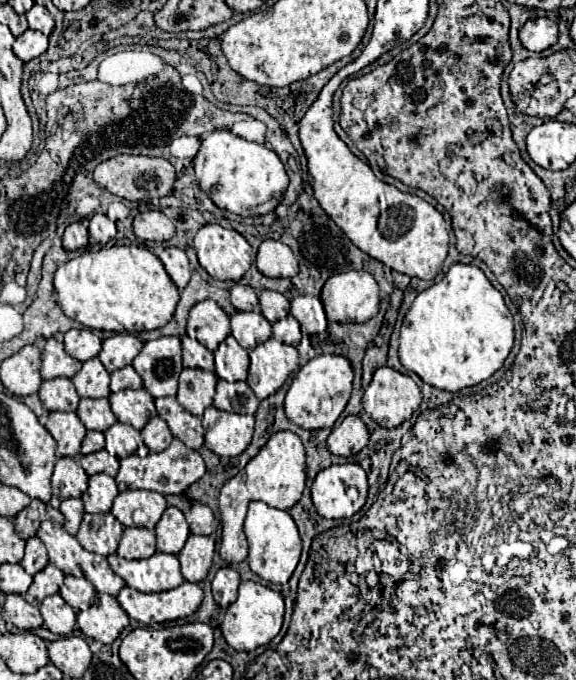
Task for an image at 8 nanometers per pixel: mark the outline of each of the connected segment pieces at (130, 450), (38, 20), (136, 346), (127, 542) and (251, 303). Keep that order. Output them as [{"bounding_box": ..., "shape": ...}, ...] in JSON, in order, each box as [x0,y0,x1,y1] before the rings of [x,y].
[{"bounding_box":[105,421,139,459],"shape":[[[119,421],[105,431],[105,439],[107,439],[105,449],[109,451],[109,455],[115,455],[117,459],[133,455],[139,447],[139,431]]]},{"bounding_box":[25,5,55,37],"shape":[[[33,5],[31,11],[25,13],[27,15],[27,21],[29,21],[29,29],[35,29],[35,31],[41,31],[43,35],[49,37],[49,33],[53,31],[55,27],[55,21],[53,17],[49,15],[49,11],[43,7],[43,5]]]},{"bounding_box":[99,333,143,373],"shape":[[[117,333],[103,341],[99,359],[101,359],[103,367],[111,373],[115,369],[131,365],[131,361],[141,351],[141,347],[143,347],[143,343],[137,337],[133,337],[129,333]]]},{"bounding_box":[117,527,155,559],"shape":[[[127,527],[119,541],[117,555],[125,559],[147,559],[155,551],[155,531],[143,527]]]},{"bounding_box":[231,283,259,311],"shape":[[[235,283],[231,287],[231,303],[239,311],[257,311],[259,309],[255,291],[249,285],[241,285],[241,283]]]}]

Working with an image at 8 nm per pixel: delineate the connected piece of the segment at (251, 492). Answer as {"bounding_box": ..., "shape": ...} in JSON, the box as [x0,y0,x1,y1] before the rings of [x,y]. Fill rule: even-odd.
{"bounding_box":[219,431,305,565],"shape":[[[291,431],[275,433],[265,447],[239,471],[233,479],[229,479],[219,495],[219,511],[223,525],[223,541],[219,547],[221,559],[229,565],[237,565],[247,559],[247,539],[243,533],[243,521],[247,513],[247,505],[251,501],[263,501],[277,509],[291,509],[305,489],[305,449],[301,439]]]}

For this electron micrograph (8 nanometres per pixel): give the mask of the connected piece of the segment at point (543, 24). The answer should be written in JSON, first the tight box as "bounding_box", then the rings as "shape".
{"bounding_box":[519,17,557,53],"shape":[[[549,17],[529,19],[519,29],[519,39],[521,39],[525,49],[541,53],[557,43],[557,23]]]}

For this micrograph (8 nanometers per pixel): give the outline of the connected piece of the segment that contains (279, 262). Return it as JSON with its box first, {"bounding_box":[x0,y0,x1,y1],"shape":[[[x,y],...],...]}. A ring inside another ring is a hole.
{"bounding_box":[257,239,299,277],"shape":[[[267,239],[257,251],[257,269],[265,277],[295,277],[299,267],[293,251],[281,241]]]}

